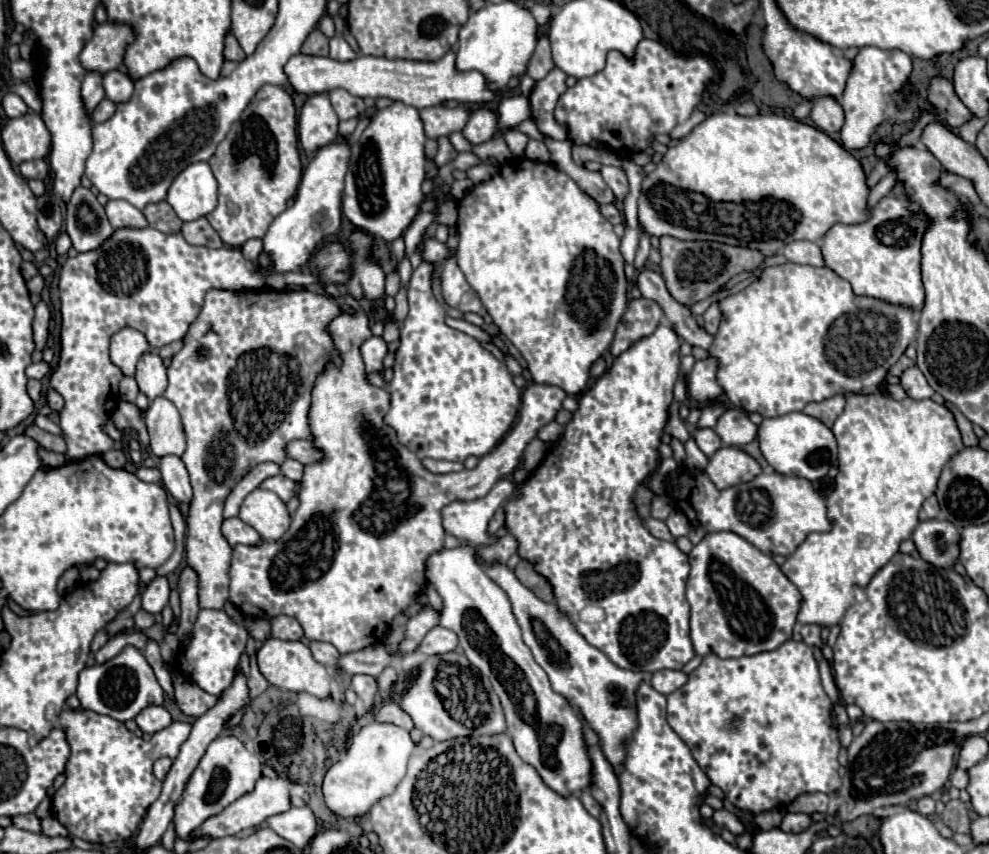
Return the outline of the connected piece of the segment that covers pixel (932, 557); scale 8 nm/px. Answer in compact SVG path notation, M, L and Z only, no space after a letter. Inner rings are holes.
M924 520L916 526L912 540L920 556L936 568L950 568L958 558L958 528L946 520Z

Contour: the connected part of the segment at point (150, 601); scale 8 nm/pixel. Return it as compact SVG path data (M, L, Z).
M154 578L142 594L142 610L156 616L160 614L170 602L170 586L166 578Z

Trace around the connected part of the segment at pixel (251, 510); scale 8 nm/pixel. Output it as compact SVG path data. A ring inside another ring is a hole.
M262 488L246 496L238 518L250 524L264 540L278 540L290 526L286 504L274 492Z

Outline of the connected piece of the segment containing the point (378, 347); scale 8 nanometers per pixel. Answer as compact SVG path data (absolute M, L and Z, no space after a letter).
M372 336L362 344L362 358L366 364L366 372L382 372L384 370L384 356L388 352L388 346L382 338Z

